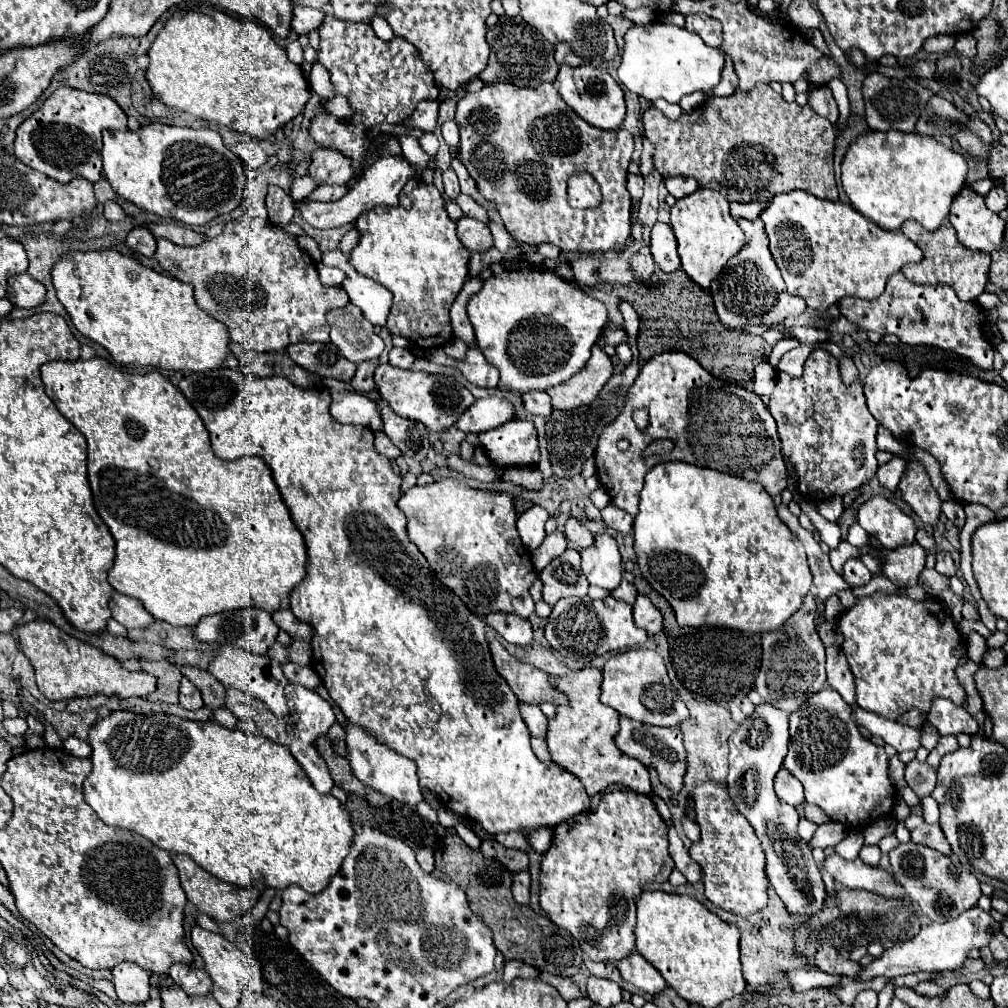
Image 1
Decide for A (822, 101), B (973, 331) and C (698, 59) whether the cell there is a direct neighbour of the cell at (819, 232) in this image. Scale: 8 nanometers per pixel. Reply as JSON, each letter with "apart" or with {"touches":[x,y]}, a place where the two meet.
{"A":"apart","B":{"touches":[868,299]},"C":"apart"}

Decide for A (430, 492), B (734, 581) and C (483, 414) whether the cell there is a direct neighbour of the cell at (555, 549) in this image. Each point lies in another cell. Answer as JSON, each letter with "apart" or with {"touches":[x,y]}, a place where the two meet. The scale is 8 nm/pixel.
{"A":{"touches":[532,562]},"B":"apart","C":"apart"}

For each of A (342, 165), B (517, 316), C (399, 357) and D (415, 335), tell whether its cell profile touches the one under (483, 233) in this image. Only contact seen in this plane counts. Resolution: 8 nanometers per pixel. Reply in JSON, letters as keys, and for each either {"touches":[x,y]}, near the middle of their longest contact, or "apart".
{"A":"apart","B":"apart","C":"apart","D":{"touches":[460,239]}}

